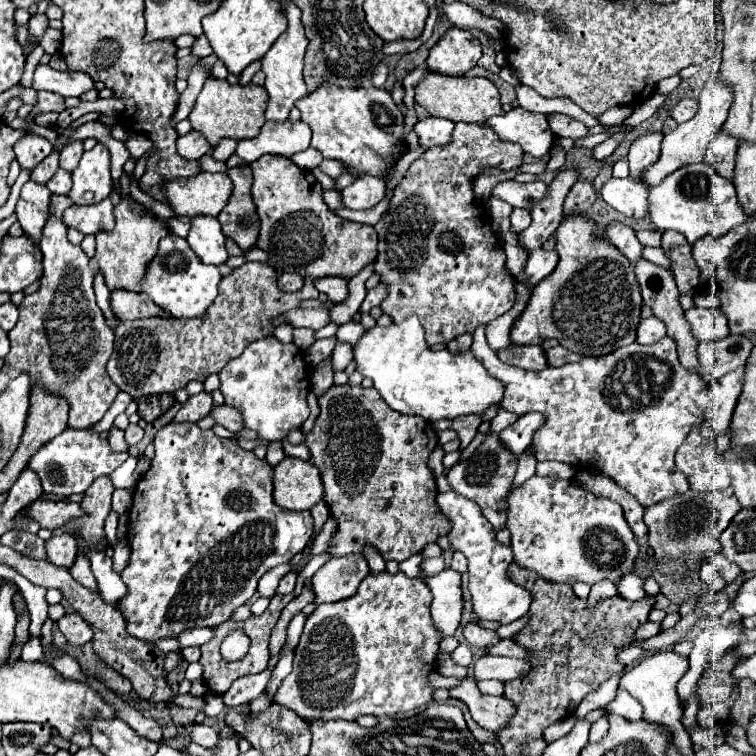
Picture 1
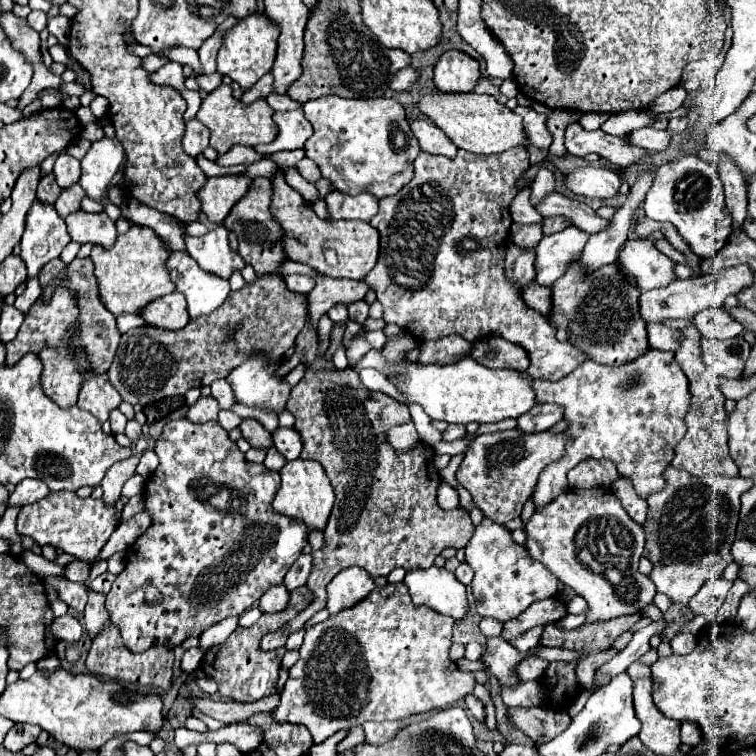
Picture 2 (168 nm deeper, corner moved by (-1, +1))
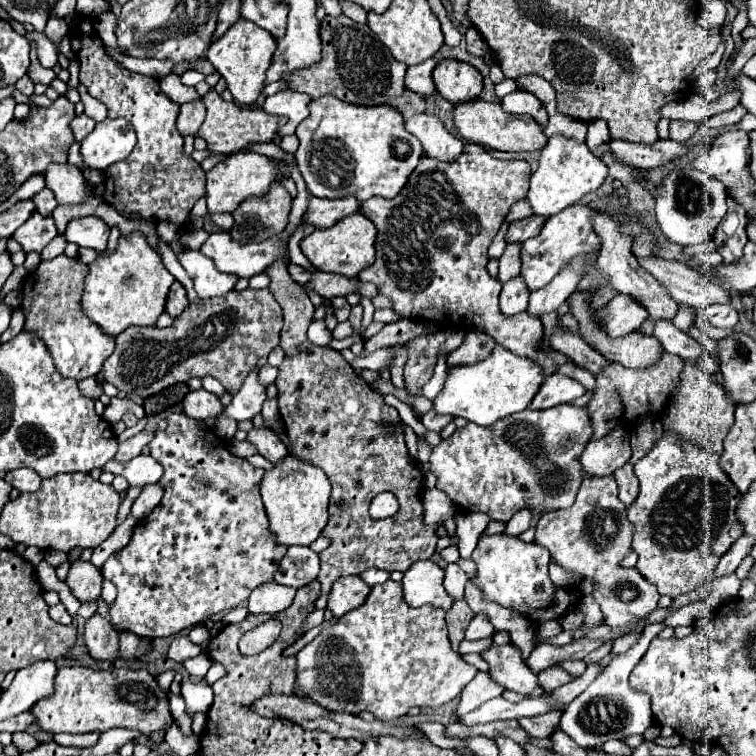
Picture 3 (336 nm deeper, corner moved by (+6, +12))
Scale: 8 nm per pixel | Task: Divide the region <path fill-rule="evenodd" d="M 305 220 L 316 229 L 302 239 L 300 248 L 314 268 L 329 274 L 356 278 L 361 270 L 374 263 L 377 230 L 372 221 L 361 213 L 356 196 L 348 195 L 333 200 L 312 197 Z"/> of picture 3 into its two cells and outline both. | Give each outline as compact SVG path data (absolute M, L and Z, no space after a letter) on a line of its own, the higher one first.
M354 195L333 200L312 197L307 206L305 220L316 229L324 229L359 210L359 200Z
M359 210L328 228L314 229L311 234L302 239L300 248L314 268L329 274L356 278L361 270L374 263L376 238L376 227Z

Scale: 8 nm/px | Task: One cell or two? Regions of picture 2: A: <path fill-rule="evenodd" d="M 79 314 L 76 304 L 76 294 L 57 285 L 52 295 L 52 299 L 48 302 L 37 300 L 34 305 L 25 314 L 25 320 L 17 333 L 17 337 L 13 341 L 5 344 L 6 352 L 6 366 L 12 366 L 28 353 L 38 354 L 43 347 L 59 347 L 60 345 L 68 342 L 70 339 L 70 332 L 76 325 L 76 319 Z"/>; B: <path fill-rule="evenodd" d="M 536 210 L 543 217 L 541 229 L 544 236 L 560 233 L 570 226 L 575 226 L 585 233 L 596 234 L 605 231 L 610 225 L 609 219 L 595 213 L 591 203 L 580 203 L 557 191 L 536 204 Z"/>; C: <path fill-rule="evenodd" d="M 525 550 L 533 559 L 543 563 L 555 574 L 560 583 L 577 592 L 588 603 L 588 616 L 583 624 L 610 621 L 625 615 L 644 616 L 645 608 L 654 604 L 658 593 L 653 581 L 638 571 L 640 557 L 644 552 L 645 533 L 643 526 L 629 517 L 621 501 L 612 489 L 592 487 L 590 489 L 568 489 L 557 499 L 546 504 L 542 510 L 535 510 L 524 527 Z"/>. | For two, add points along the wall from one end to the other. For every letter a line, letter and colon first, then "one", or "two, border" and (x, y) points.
A: one
B: two, border (543, 218), (555, 215), (564, 216), (571, 225)
C: one

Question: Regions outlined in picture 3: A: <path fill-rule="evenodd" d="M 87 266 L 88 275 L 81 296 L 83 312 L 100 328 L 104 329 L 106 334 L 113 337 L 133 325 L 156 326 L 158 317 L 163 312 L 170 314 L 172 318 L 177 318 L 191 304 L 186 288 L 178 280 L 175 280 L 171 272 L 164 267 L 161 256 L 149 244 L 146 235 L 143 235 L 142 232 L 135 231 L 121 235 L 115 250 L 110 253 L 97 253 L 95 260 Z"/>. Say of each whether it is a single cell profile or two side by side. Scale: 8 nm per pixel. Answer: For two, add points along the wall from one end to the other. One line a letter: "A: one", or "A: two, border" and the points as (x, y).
A: two, border (175, 280), (167, 291), (164, 303), (165, 311)

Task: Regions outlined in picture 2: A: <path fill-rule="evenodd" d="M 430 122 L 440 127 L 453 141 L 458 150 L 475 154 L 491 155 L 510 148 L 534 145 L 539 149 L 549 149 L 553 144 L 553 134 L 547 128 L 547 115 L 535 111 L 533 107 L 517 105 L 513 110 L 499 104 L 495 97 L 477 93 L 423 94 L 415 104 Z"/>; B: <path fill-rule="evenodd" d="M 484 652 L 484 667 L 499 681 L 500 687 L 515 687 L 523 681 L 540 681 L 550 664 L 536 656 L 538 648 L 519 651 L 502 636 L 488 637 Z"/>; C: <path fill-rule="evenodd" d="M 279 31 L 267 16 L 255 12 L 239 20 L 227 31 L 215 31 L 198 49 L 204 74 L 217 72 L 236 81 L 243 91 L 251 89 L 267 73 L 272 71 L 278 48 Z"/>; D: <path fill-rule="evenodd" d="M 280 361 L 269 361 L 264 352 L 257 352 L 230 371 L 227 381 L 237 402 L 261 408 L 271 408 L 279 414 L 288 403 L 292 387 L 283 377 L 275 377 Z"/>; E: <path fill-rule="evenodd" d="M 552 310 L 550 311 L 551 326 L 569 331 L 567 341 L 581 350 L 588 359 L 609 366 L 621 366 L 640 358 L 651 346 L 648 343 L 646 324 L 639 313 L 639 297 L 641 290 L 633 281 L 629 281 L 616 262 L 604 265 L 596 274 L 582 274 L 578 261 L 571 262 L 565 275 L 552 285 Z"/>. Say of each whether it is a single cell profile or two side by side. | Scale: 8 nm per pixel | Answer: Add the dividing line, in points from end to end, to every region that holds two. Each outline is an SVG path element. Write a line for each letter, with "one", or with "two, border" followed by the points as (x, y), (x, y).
A: two, border (511, 110), (522, 119), (524, 132), (529, 144)
B: two, border (535, 656), (532, 655), (525, 658), (516, 667), (516, 673), (523, 680)
C: two, border (226, 31), (222, 44), (216, 54), (216, 71)
D: one
E: one

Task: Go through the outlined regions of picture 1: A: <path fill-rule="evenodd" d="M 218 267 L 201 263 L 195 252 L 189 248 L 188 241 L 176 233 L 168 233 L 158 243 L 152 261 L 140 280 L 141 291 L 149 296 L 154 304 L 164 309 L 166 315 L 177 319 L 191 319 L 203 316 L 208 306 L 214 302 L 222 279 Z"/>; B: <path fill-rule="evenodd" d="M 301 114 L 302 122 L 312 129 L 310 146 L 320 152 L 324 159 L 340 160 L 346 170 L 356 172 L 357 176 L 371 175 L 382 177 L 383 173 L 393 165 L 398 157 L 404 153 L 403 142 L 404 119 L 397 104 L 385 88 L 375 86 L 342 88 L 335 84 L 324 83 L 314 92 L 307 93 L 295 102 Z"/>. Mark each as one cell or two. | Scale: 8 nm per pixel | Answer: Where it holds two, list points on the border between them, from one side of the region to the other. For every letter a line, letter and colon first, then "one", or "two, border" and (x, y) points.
A: one
B: one

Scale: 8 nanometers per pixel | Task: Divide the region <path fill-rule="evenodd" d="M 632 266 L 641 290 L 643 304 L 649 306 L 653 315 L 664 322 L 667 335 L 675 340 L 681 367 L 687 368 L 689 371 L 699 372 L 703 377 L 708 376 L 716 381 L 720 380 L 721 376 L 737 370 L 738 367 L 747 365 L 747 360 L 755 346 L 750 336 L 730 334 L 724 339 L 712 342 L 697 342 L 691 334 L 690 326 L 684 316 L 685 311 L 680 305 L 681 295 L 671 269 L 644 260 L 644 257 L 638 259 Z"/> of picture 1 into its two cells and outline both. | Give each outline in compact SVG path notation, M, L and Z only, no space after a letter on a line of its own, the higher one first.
M638 259L635 264L632 264L636 280L641 290L641 296L643 298L643 304L649 306L653 312L653 315L660 318L664 322L667 328L667 335L671 336L677 345L677 356L681 362L681 367L687 368L689 371L699 372L699 360L697 347L699 342L692 336L690 326L686 320L684 314L685 311L680 305L680 292L677 288L676 281L671 272L671 269L664 268L664 266L658 266L653 262Z
M730 334L724 339L699 343L699 373L716 381L738 367L747 365L755 346L752 342L750 336Z

